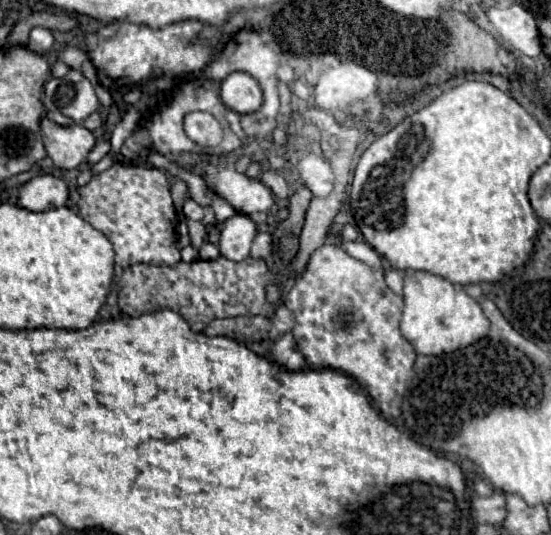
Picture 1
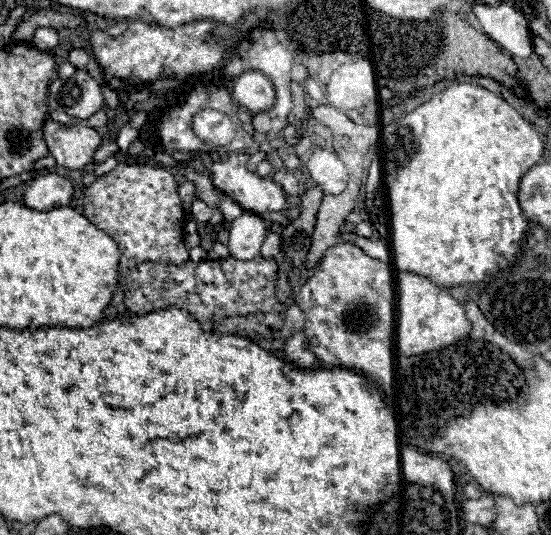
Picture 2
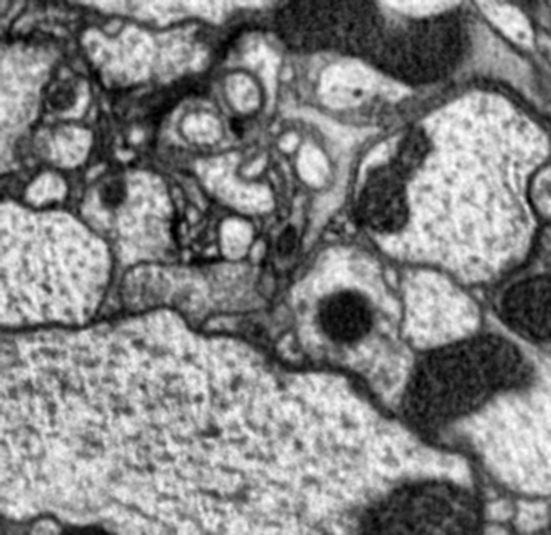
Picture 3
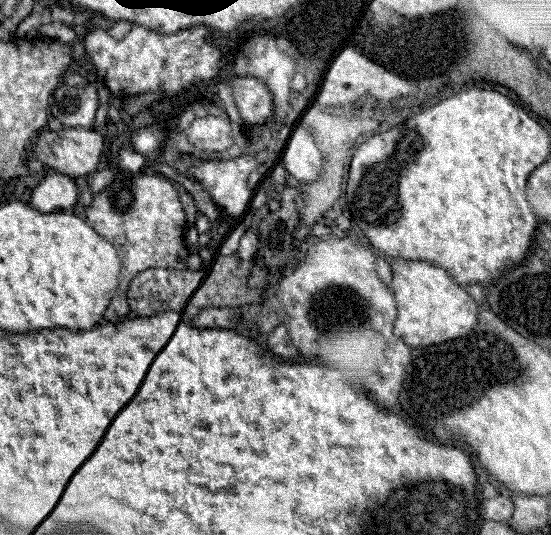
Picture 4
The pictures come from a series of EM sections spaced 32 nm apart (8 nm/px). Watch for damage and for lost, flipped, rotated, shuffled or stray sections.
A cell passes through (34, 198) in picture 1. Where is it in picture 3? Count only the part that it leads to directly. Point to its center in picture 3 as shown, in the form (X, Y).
(49, 188)

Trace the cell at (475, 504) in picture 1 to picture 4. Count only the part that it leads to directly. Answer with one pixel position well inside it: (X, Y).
(502, 509)

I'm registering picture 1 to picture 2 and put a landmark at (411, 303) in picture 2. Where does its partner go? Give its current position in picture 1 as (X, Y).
(429, 301)

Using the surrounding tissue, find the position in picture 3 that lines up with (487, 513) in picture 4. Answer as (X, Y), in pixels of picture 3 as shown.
(490, 515)

